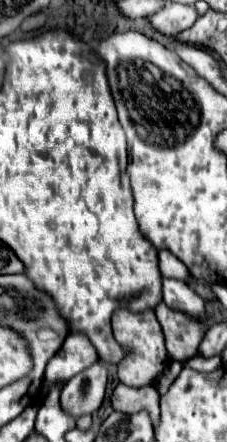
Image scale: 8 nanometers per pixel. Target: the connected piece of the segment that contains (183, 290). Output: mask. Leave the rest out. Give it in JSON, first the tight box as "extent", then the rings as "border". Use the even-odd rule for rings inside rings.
{"extent":[163,278,209,318],"border":[[[163,278],[163,302],[173,310],[183,310],[191,316],[209,318],[207,312],[205,312],[203,298],[197,296],[197,292],[181,280]]]}

